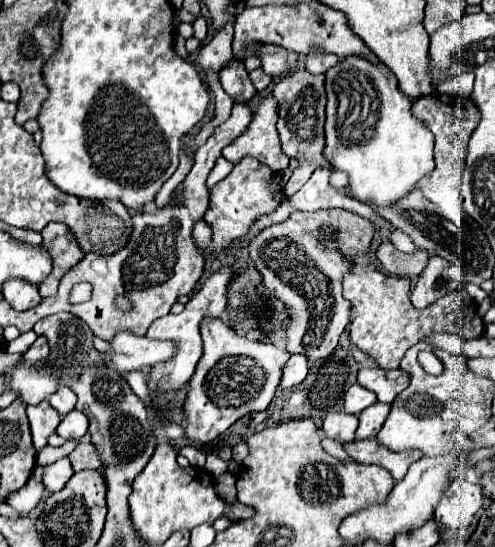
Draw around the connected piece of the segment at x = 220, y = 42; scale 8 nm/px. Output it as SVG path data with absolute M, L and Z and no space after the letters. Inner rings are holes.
M235 18L231 22L227 22L219 30L219 34L215 34L213 40L199 50L197 64L201 70L221 70L231 60L231 56L233 56L233 52L231 52L233 24L235 24Z

